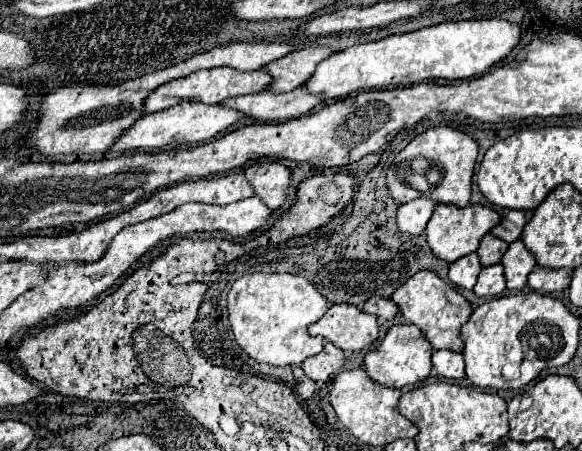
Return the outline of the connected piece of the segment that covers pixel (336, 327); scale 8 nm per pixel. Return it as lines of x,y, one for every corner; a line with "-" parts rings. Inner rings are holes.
373,296
365,302
363,306
363,312
357,308
357,306
351,306
351,304
335,304
327,310
327,314
313,326
309,326
309,334
313,336
323,336
325,340
329,340
331,344
337,344
341,350
345,352
361,352
361,350
367,350
377,338
379,338
379,324
377,324
377,316
383,318
383,320
393,320
397,316
397,304
393,304
395,310
393,316
389,314
389,302
391,300
385,300
385,298
379,298
379,296
-
379,306
383,306
383,310
377,310
-
369,312
369,314
365,314

